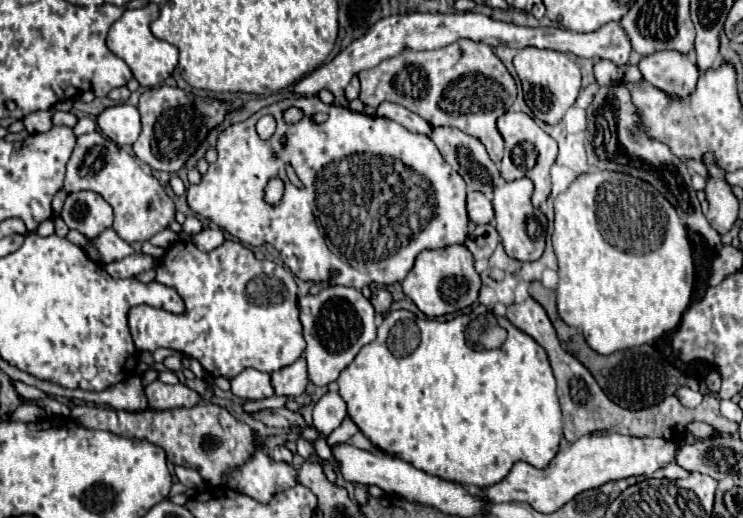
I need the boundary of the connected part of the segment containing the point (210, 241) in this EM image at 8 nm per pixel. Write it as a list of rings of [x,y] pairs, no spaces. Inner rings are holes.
[[[206,226],[200,234],[196,234],[196,236],[192,238],[192,242],[194,242],[194,246],[196,246],[198,250],[210,252],[210,250],[214,250],[214,248],[218,248],[218,246],[224,244],[224,234],[222,234],[222,230],[216,228],[216,226]]]

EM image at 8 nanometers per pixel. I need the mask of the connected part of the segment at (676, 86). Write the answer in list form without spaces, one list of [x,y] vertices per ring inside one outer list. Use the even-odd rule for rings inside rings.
[[[656,52],[654,56],[646,56],[638,68],[650,86],[666,92],[674,100],[692,94],[700,78],[694,58],[678,52]]]

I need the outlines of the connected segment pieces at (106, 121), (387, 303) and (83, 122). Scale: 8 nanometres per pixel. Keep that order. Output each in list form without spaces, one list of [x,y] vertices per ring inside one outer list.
[[[130,104],[110,106],[98,116],[98,126],[100,126],[102,134],[106,134],[118,146],[134,144],[134,140],[140,134],[138,108],[130,106]]]
[[[376,290],[376,292],[372,292],[370,302],[378,314],[386,314],[388,308],[392,306],[392,296],[388,290]]]
[[[84,117],[78,120],[73,128],[75,136],[79,136],[96,130],[96,122],[91,117]]]

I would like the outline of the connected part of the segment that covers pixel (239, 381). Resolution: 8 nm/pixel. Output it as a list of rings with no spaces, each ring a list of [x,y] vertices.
[[[254,368],[242,370],[230,382],[232,382],[232,392],[242,400],[258,400],[258,398],[274,396],[274,388],[270,384],[270,374],[254,370]]]

